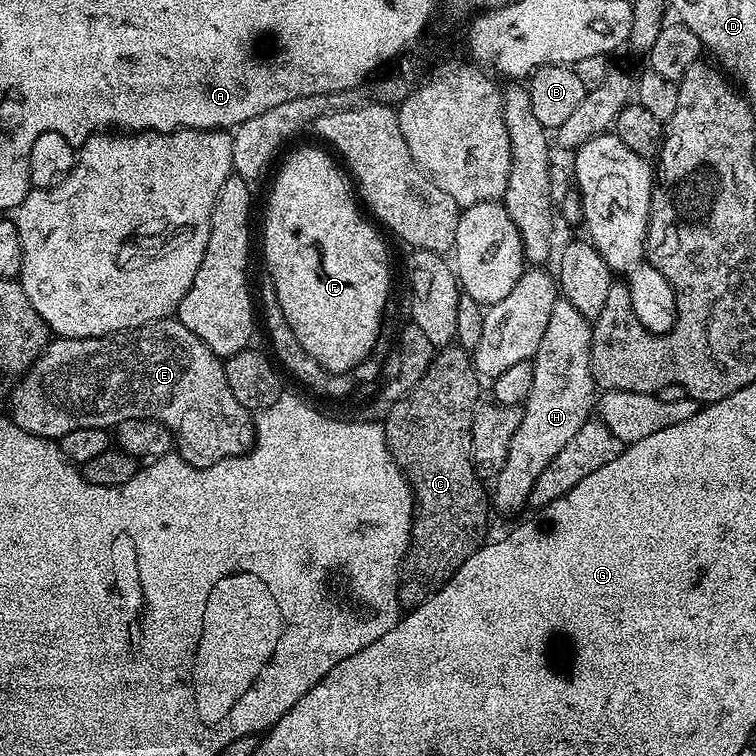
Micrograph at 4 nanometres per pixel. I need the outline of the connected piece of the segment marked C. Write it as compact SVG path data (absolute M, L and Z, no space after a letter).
M459 346L439 349L418 386L414 386L410 395L403 396L382 421L390 454L396 459L414 497L411 543L404 553L404 561L400 563L398 598L401 609L417 608L426 597L435 594L446 582L450 582L458 566L462 566L462 562L466 562L466 558L470 558L470 554L485 543L490 500L486 495L485 481L476 475L470 454L472 414L481 399L480 384L481 377L476 375L472 357L466 349Z

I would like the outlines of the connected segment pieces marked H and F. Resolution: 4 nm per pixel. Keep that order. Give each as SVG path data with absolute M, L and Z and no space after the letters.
M557 298L554 310L550 310L550 322L546 322L546 334L538 342L536 355L532 357L534 382L530 394L522 405L522 422L514 430L510 451L506 453L506 466L494 478L490 488L490 500L500 512L508 512L527 501L534 490L538 474L554 458L558 450L582 430L582 426L593 415L598 400L598 385L592 376L590 350L592 349L592 325L570 302Z
M300 148L285 158L268 196L268 213L264 216L264 260L268 263L267 275L274 282L282 314L302 350L328 372L351 372L373 355L372 347L380 336L380 323L388 304L388 287L392 284L388 277L388 248L376 233L377 225L362 211L341 165L320 148Z

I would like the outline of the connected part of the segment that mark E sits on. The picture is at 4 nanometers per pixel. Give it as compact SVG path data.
M179 318L155 320L152 324L143 324L141 328L131 328L128 332L116 332L113 336L49 339L40 357L16 381L10 393L11 408L13 424L30 434L54 441L70 434L70 430L108 424L119 426L123 420L134 418L156 420L171 430L179 456L199 468L240 456L252 447L256 438L253 413L234 398L230 382L226 382L221 357L215 356L202 338L190 334Z

